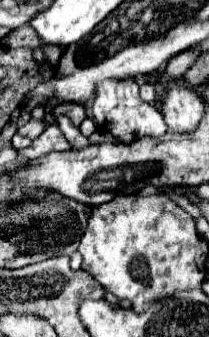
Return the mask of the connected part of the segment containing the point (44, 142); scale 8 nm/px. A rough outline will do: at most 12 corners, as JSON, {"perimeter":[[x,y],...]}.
{"perimeter":[[57,124],[25,150],[25,158],[39,158],[53,150],[69,150],[71,144]]}

